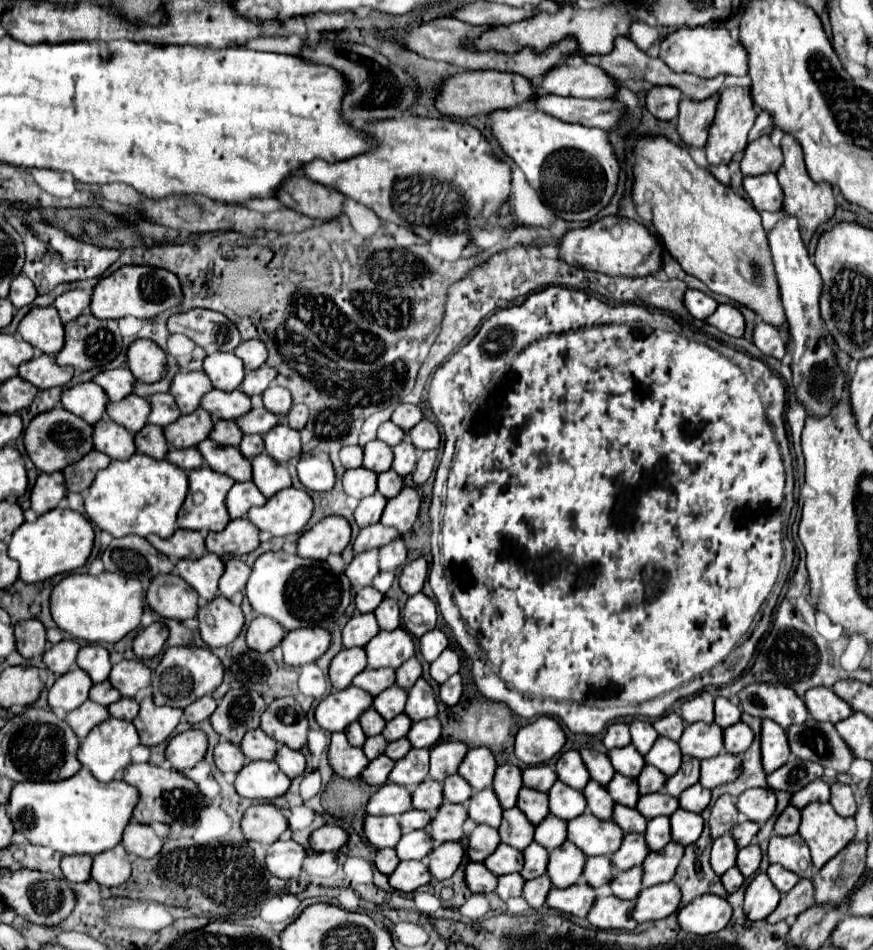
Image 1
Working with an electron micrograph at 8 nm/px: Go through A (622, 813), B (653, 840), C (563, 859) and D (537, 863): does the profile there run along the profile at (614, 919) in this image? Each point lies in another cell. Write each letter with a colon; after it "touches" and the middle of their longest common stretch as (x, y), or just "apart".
A: apart
B: apart
C: apart
D: apart

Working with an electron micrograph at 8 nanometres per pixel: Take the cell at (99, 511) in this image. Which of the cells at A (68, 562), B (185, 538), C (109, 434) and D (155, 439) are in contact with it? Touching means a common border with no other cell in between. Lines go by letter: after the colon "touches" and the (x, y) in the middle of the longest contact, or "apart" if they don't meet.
A: touches (90, 521)
B: touches (162, 537)
C: touches (123, 459)
D: touches (149, 455)

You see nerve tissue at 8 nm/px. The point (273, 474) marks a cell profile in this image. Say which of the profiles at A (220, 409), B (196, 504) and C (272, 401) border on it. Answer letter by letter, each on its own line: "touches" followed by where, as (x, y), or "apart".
A: apart
B: apart
C: apart

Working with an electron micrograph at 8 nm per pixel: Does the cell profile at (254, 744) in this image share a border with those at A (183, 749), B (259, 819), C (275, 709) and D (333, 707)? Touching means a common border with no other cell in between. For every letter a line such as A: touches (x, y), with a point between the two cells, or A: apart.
A: apart
B: apart
C: touches (268, 735)
D: apart

